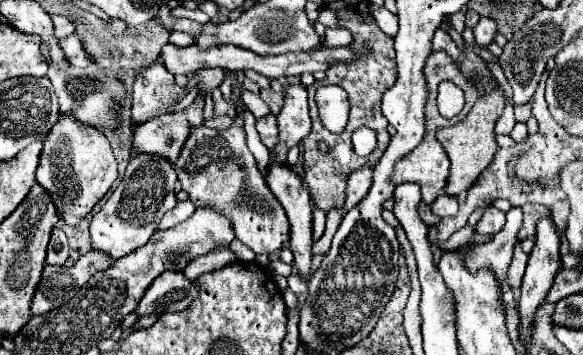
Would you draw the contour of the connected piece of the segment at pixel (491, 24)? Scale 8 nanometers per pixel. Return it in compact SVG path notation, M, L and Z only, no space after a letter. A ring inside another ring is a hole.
M482 17L480 23L474 27L474 37L480 47L488 47L494 41L496 33L498 33L498 25L490 17Z

